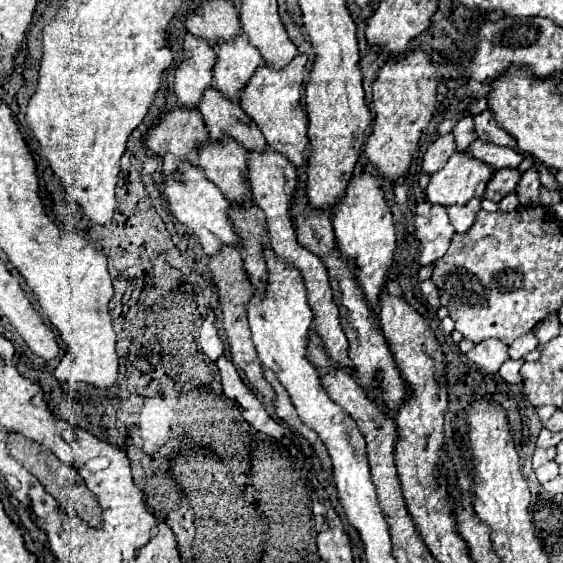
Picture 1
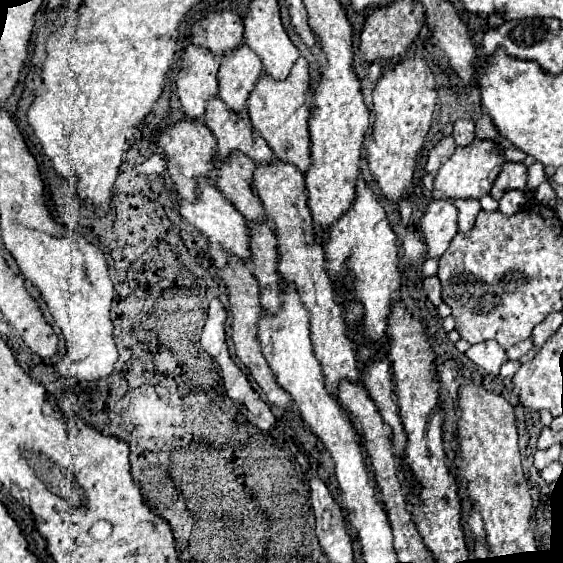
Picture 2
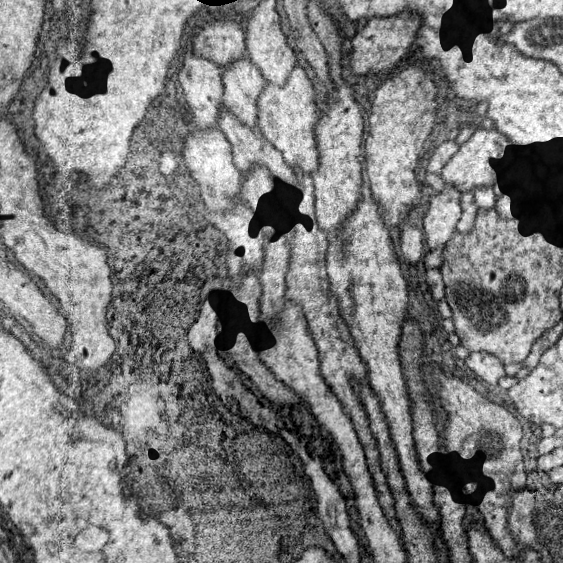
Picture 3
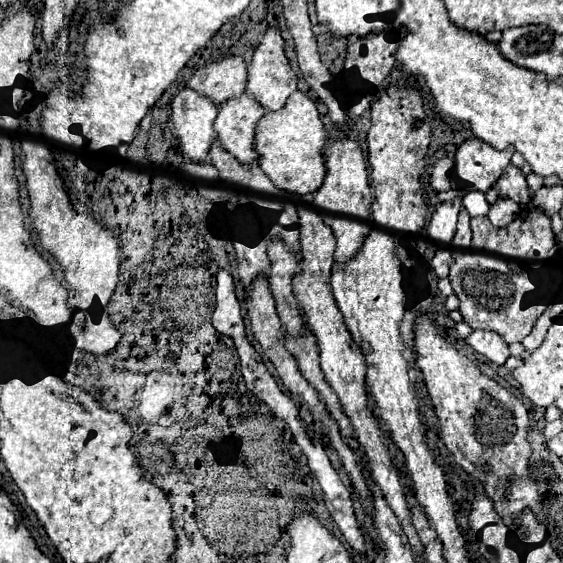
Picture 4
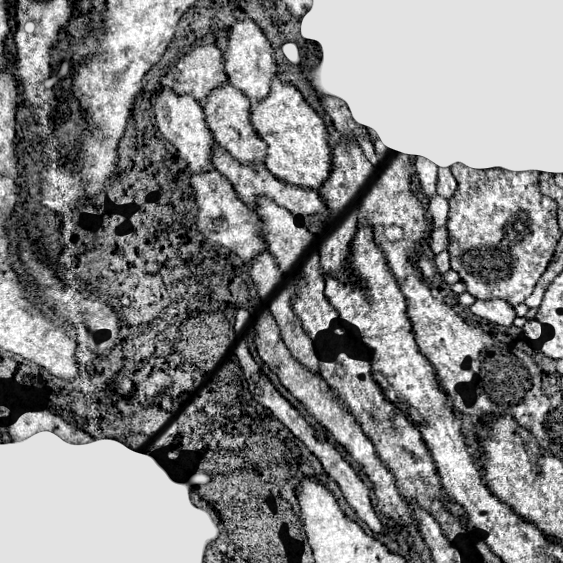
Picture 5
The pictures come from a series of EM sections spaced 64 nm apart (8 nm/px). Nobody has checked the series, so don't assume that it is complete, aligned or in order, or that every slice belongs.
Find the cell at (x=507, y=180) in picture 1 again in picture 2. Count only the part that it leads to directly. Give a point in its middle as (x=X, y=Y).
(x=515, y=176)

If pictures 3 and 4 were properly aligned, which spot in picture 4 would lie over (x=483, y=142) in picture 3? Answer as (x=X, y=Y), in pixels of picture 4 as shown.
(x=472, y=153)

